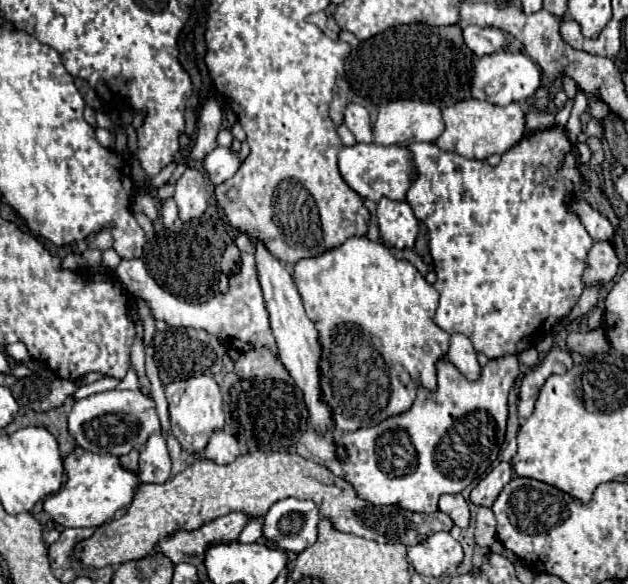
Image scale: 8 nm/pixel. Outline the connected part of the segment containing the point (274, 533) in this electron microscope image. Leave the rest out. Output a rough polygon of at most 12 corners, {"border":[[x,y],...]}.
{"border":[[284,498],[264,516],[264,536],[286,552],[318,540],[318,506]]}

